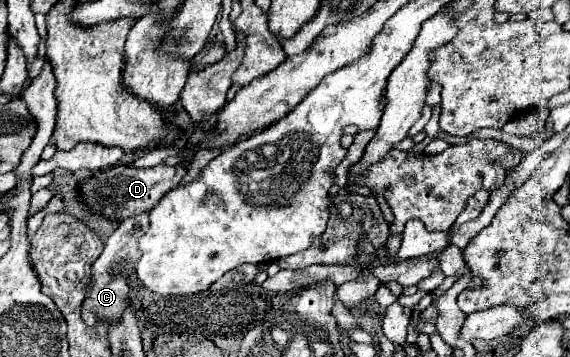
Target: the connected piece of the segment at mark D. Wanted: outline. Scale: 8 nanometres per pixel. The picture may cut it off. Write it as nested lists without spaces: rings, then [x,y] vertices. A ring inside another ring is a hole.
[[[178,164],[178,166],[154,166],[154,168],[134,168],[134,166],[114,166],[110,170],[102,170],[102,172],[94,172],[92,176],[84,178],[80,182],[80,194],[76,196],[76,200],[92,214],[102,216],[106,220],[124,220],[124,218],[132,218],[132,214],[142,214],[142,212],[150,212],[152,206],[156,206],[156,202],[172,188],[176,188],[182,180],[182,176],[186,174],[186,166]]]

